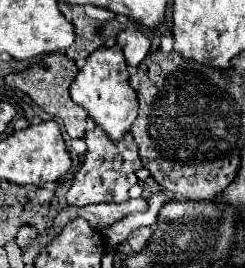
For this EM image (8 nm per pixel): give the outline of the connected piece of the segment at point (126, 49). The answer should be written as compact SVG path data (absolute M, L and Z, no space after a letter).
M136 28L122 30L116 40L118 40L118 46L122 48L124 58L130 66L138 66L150 50L150 40Z

